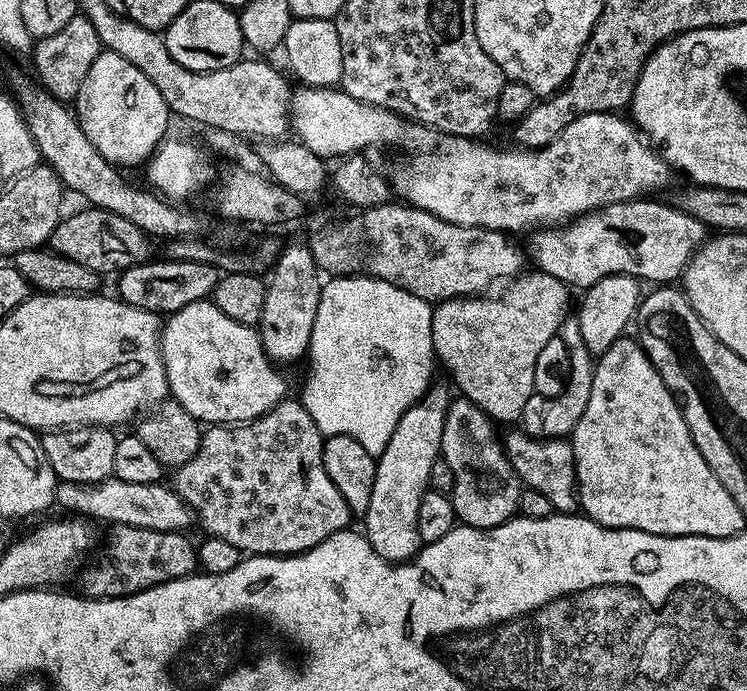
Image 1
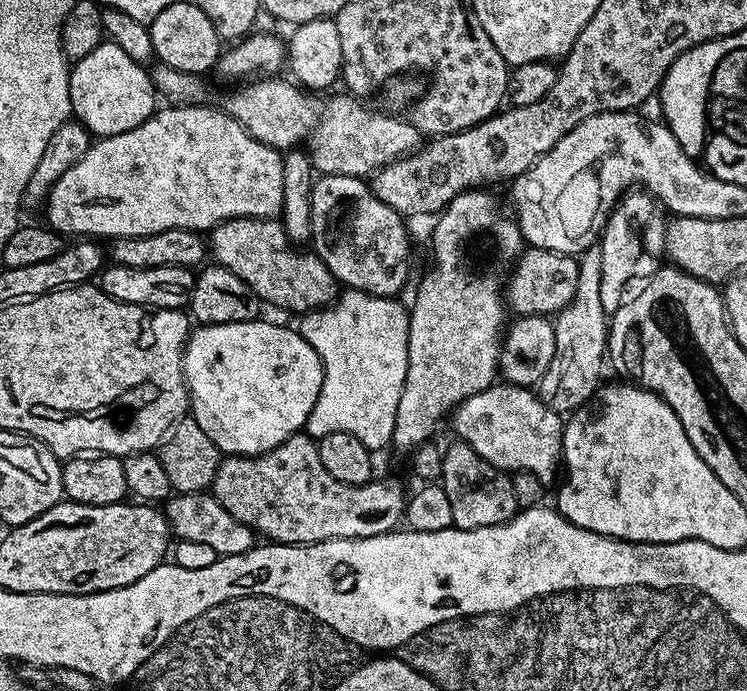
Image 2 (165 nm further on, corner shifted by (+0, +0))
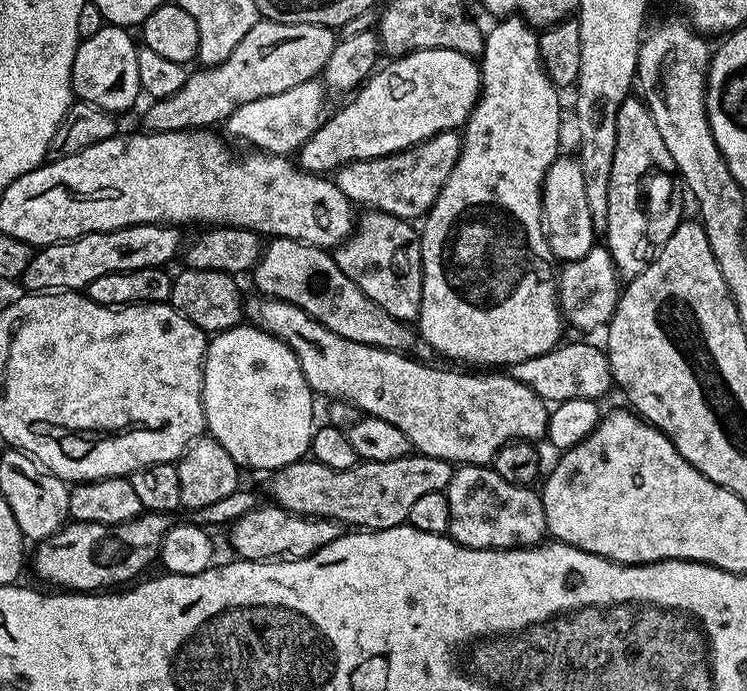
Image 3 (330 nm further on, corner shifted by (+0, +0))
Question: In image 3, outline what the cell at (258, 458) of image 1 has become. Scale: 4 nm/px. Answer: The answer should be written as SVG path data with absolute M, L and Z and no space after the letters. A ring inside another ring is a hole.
M409 454L394 458L394 462L357 462L350 470L330 470L317 460L301 458L293 464L286 464L277 472L271 473L268 492L272 495L271 503L277 508L285 508L299 516L317 516L335 520L341 526L351 526L356 530L375 530L393 528L407 521L410 509L422 494L434 494L447 489L454 468L448 461L433 456Z

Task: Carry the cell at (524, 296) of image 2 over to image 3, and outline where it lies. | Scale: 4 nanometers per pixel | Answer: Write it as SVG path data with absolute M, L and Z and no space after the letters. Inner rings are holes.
M593 246L581 260L567 261L556 277L556 299L560 301L560 311L565 321L580 332L592 332L595 328L607 326L616 313L621 291L622 277L604 246Z

